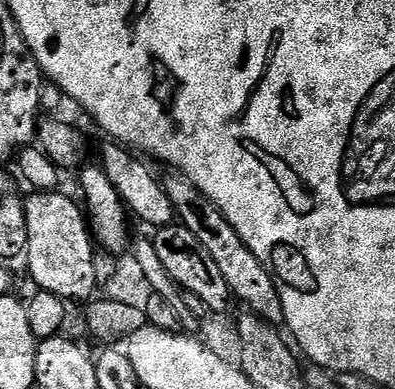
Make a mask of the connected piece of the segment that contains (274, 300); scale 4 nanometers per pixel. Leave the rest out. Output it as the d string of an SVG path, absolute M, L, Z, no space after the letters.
M171 174L171 177L163 180L163 188L171 196L175 215L183 227L188 228L197 237L197 242L201 242L205 250L209 250L209 254L213 254L213 262L217 262L221 274L225 274L225 282L229 282L234 299L241 300L245 303L243 305L265 322L282 325L285 321L285 310L275 277L253 254L253 250L249 250L249 246L241 242L237 230L229 226L229 218L225 218L218 206L209 198L205 198L205 194L185 176Z

